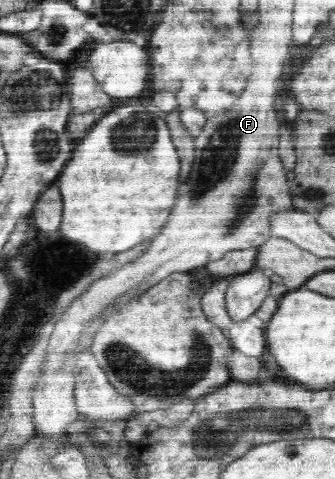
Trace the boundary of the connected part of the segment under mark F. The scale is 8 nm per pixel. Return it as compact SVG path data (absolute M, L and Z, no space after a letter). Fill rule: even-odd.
M258 28L252 32L250 50L254 66L246 90L232 110L210 118L196 138L194 168L189 172L188 180L178 188L178 204L174 206L168 224L152 238L150 248L140 258L92 281L58 316L47 342L41 375L34 387L34 437L58 440L67 434L66 426L70 422L80 419L74 406L74 376L78 373L74 356L91 349L98 328L107 319L106 310L112 308L122 294L135 290L141 295L174 273L206 267L230 251L262 246L272 236L270 218L276 212L294 210L286 170L278 156L281 125L274 108L278 82L290 58L290 40L292 38L278 36L262 38ZM264 46L276 50L262 50Z

